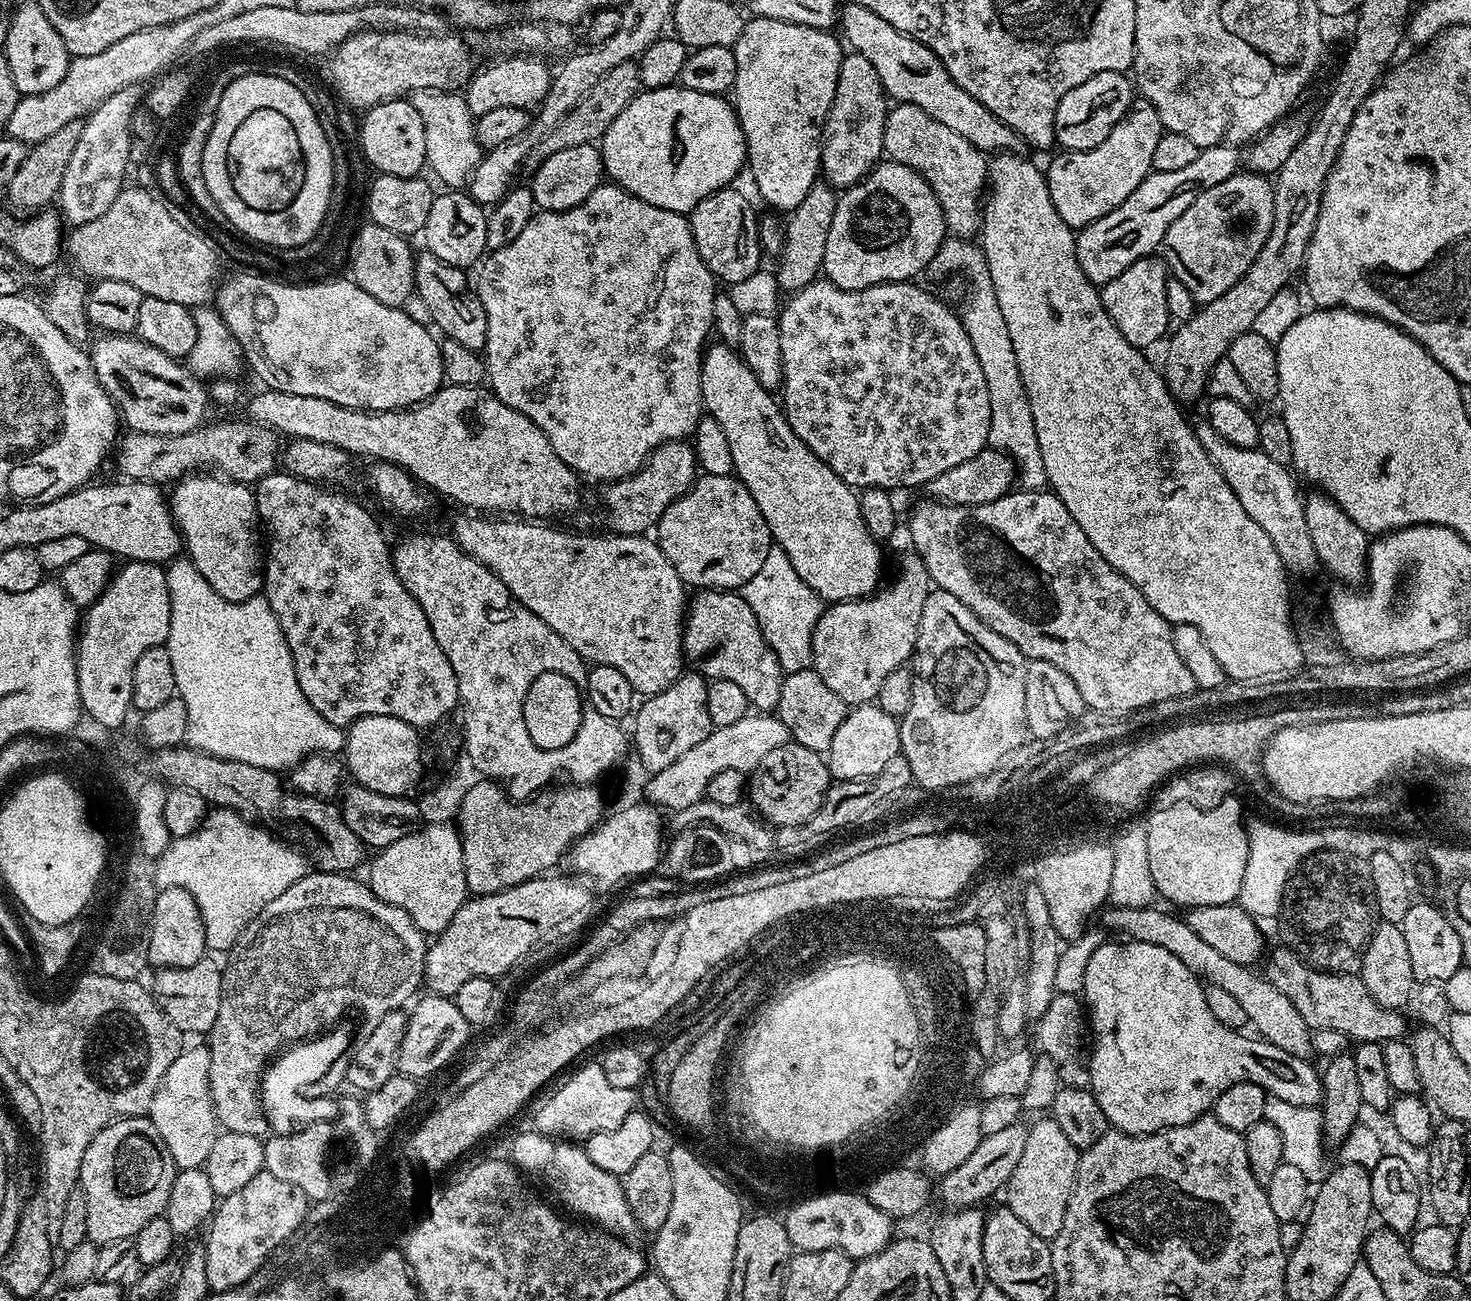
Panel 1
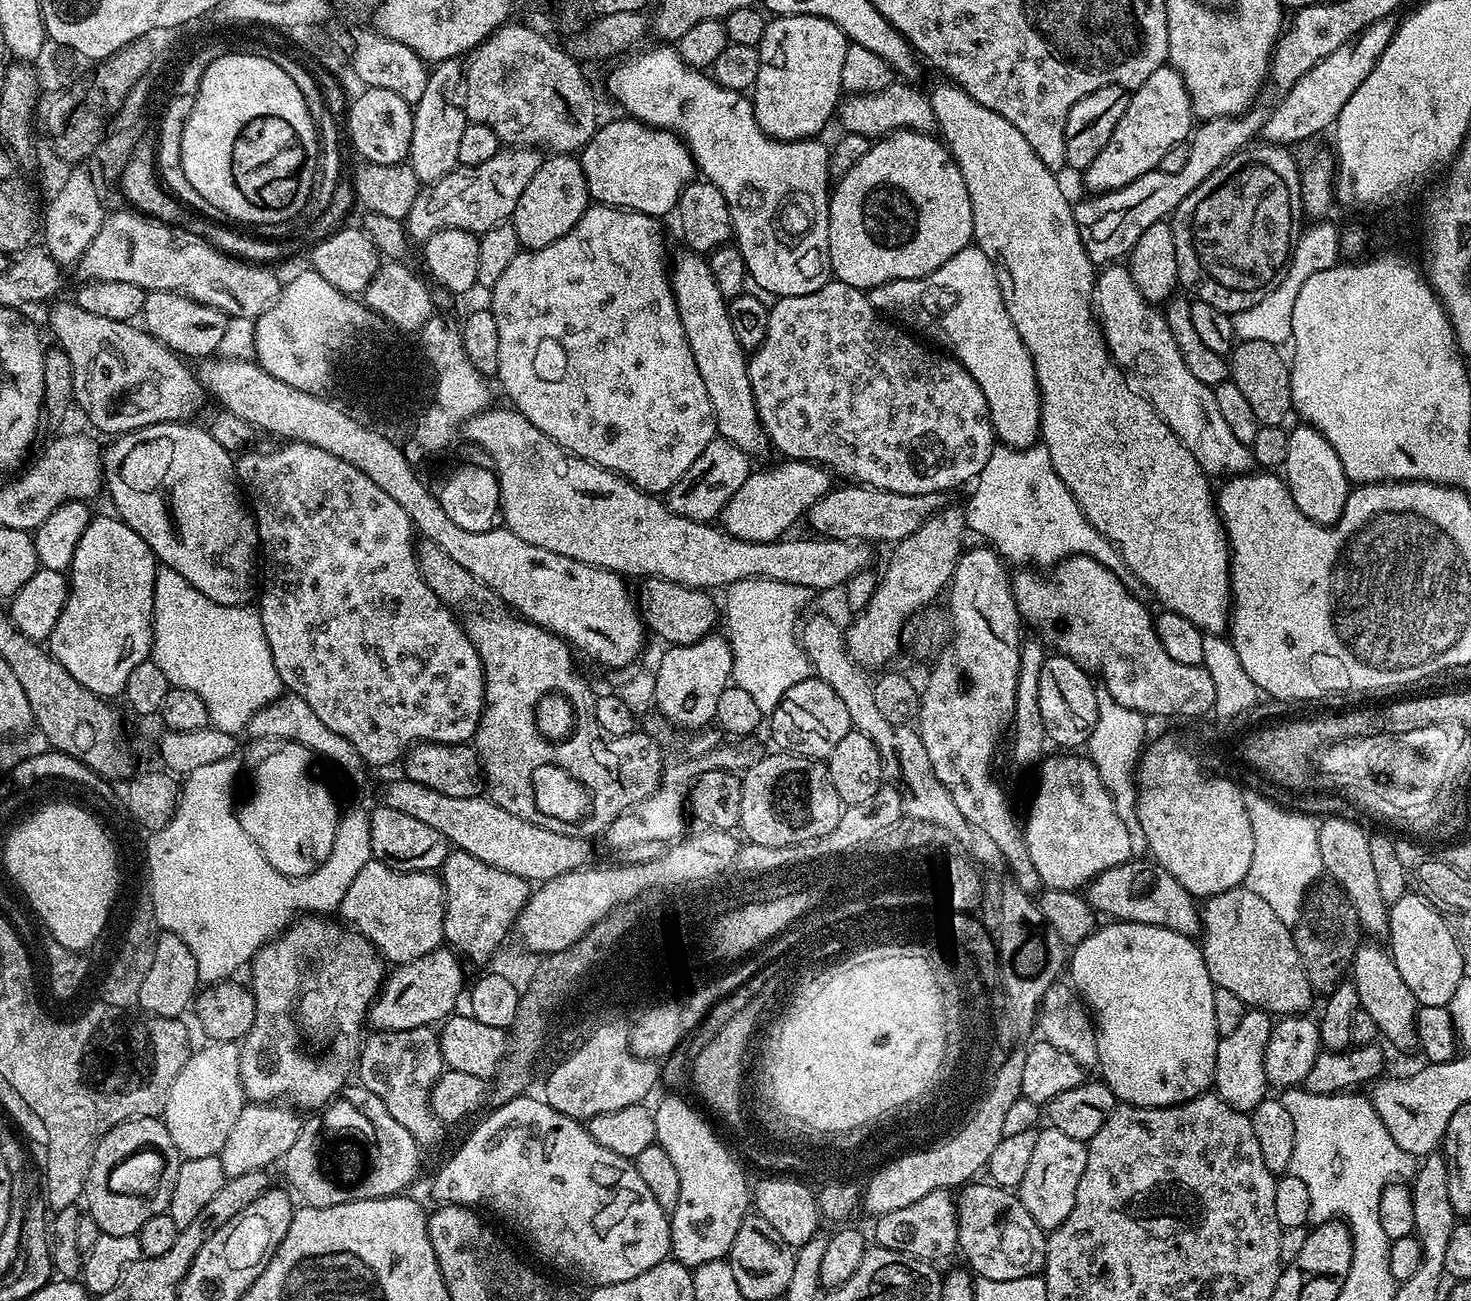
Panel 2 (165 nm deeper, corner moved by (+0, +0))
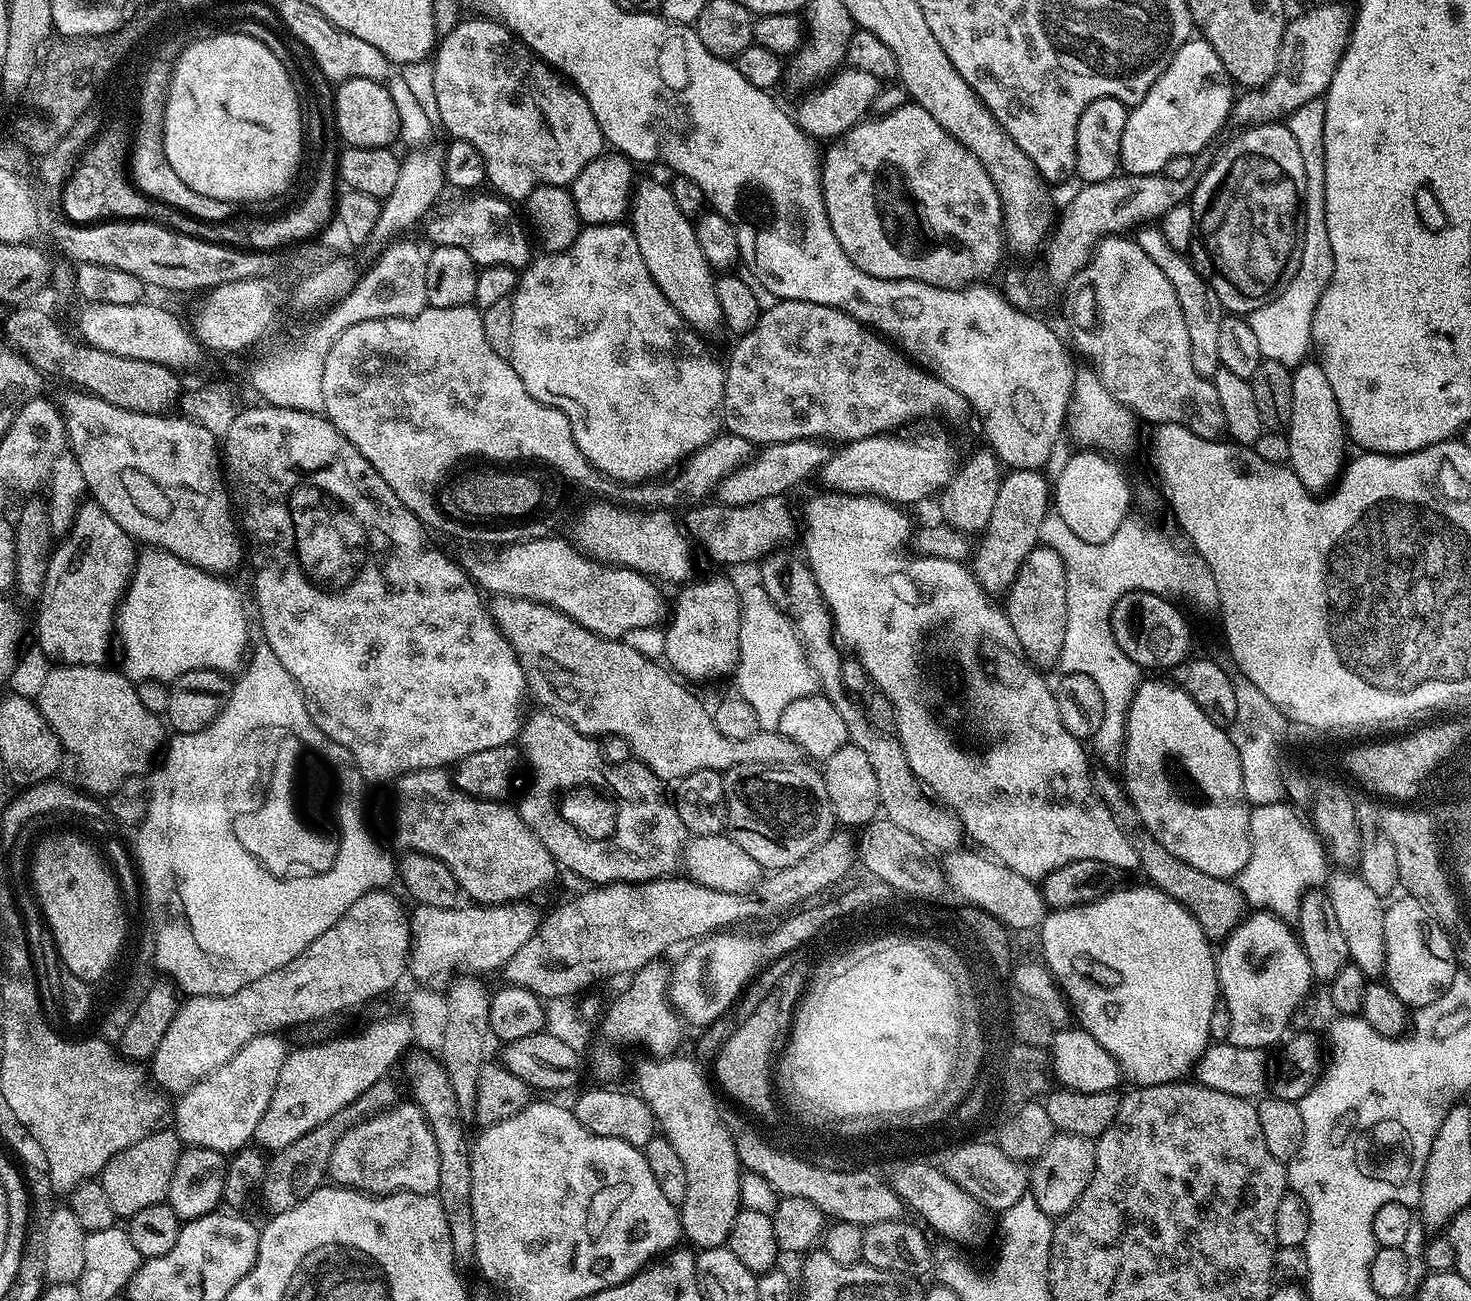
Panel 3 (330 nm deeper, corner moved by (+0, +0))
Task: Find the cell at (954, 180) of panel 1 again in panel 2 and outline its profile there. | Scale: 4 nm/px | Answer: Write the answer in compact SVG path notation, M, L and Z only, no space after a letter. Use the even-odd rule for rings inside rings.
M894 82L877 92L845 95L838 105L838 120L839 116L844 132L862 134L869 138L883 138L901 130L929 134L937 131L936 115L929 93L919 92L912 82Z

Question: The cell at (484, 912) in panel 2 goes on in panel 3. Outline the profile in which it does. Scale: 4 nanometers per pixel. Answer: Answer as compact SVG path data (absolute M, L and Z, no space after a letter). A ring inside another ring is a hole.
M460 974L452 985L446 989L445 1002L447 1007L446 1030L443 1031L443 1043L438 1059L444 1065L450 1078L450 1086L454 1086L454 1098L458 1098L461 1113L468 1114L476 1105L478 1074L486 1063L484 1051L490 1041L490 1002L492 992L476 974Z

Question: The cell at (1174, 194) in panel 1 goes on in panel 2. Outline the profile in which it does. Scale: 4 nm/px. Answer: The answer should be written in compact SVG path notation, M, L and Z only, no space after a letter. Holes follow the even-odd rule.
M1392 18L1379 20L1370 26L1366 26L1354 38L1350 38L1334 54L1326 54L1322 62L1318 62L1294 86L1289 92L1279 97L1280 105L1273 112L1269 111L1264 118L1262 136L1267 143L1281 146L1293 146L1299 140L1306 140L1310 136L1316 136L1333 127L1342 114L1342 106L1350 102L1350 94L1366 82L1366 74L1374 70L1378 58L1382 58L1382 50L1390 44L1390 38L1396 32L1397 21Z

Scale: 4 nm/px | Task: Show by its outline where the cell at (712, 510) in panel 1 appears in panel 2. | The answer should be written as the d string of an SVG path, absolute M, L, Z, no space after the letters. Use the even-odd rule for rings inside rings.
M811 460L779 461L765 472L753 470L738 486L738 492L730 498L728 505L720 513L718 520L724 531L734 538L746 542L770 542L781 539L784 532L796 519L803 517L808 509L825 496L834 480L829 469L813 464ZM829 476L829 477L828 477ZM832 479L832 480L831 480Z

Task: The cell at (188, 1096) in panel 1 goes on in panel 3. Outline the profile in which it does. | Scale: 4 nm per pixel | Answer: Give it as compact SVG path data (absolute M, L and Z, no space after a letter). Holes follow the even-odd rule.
M279 1035L250 1038L218 1070L197 1080L174 1104L174 1131L185 1145L235 1154L255 1137L258 1122L270 1104L270 1094L278 1082L286 1047Z

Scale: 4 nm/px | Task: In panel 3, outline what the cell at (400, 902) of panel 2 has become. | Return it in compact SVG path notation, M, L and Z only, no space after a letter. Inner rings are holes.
M377 890L375 892L367 892L362 898L358 898L358 902L354 902L354 906L350 906L350 910L346 910L346 914L342 914L342 918L338 918L338 922L334 922L334 926L330 926L330 930L326 930L326 934L322 934L318 938L314 938L314 942L310 942L310 946L306 946L306 950L302 950L302 954L298 954L298 958L294 958L290 962L286 962L286 966L278 966L274 970L270 970L270 974L262 974L262 978L254 978L254 982L250 982L246 986L242 986L242 990L238 990L234 994L226 994L225 996L190 996L181 1003L178 1014L174 1014L174 1022L170 1022L170 1027L166 1029L166 1034L162 1034L162 1042L158 1042L158 1050L150 1058L150 1076L153 1081L165 1093L183 1094L204 1076L210 1075L214 1070L218 1070L218 1066L222 1066L226 1062L230 1062L230 1058L234 1058L234 1054L238 1054L238 1050L242 1050L242 1046L246 1042L250 1042L250 1038L258 1038L259 1036L271 1036L273 1034L283 1033L285 1030L292 1029L297 1024L308 1023L310 1021L323 1021L325 1018L332 1018L332 1015L338 1012L344 1012L347 1008L356 1008L359 1004L364 1004L367 1000L376 1000L383 992L388 992L400 979L403 978L404 972L409 971L409 953L412 950L412 932L409 924L409 913L400 905L400 900L396 896L391 896L391 891Z

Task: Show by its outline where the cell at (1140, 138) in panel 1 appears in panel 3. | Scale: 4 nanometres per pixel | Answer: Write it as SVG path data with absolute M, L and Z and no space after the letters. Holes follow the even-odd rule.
M1189 38L1174 54L1170 66L1150 86L1146 98L1138 102L1129 111L1126 118L1126 130L1122 130L1120 147L1120 168L1129 176L1155 176L1163 173L1166 162L1179 156L1195 157L1219 132L1224 122L1232 115L1234 103L1234 81L1226 74L1222 58L1214 54L1214 46L1203 38Z

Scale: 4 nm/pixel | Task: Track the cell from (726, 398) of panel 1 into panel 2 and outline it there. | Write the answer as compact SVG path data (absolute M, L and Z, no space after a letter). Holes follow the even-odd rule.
M683 251L677 254L676 260L674 256L670 264L672 293L678 306L682 330L686 330L686 342L690 342L690 354L694 354L698 374L702 374L702 382L706 382L706 394L710 394L717 433L738 446L738 450L756 458L764 446L766 448L766 437L756 413L756 403L748 377L749 357L738 342L738 337L734 335L734 326L730 326L727 303L714 282L714 274L710 274L707 259L701 253Z

